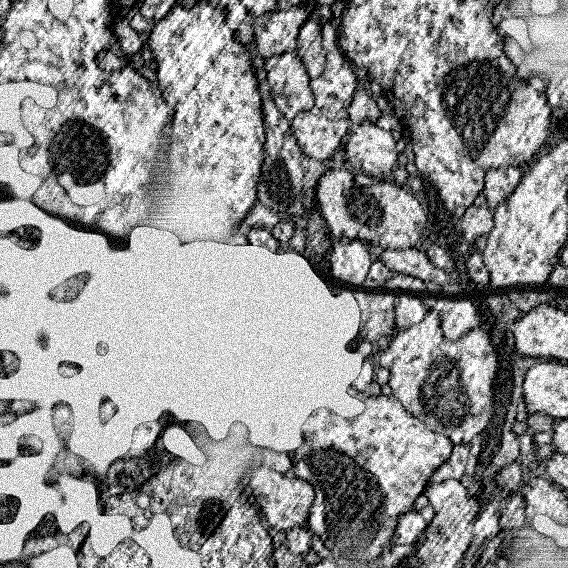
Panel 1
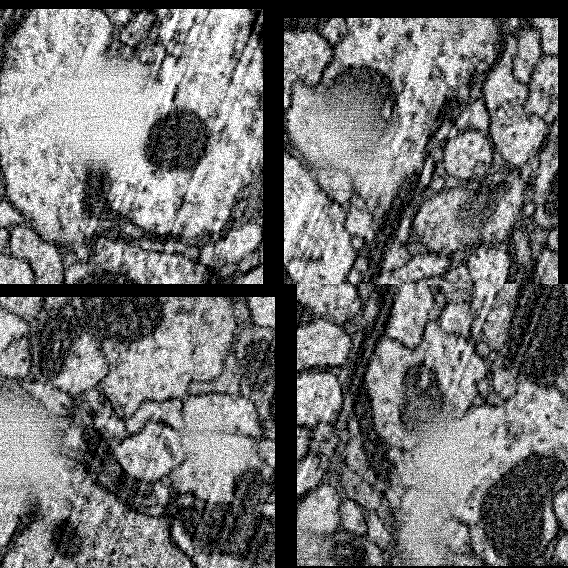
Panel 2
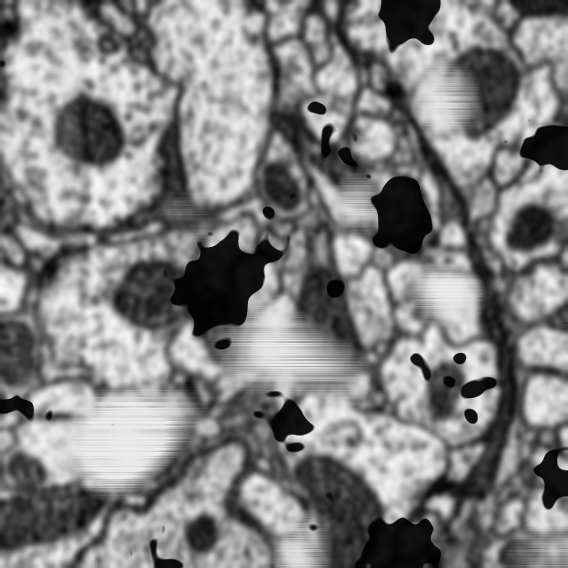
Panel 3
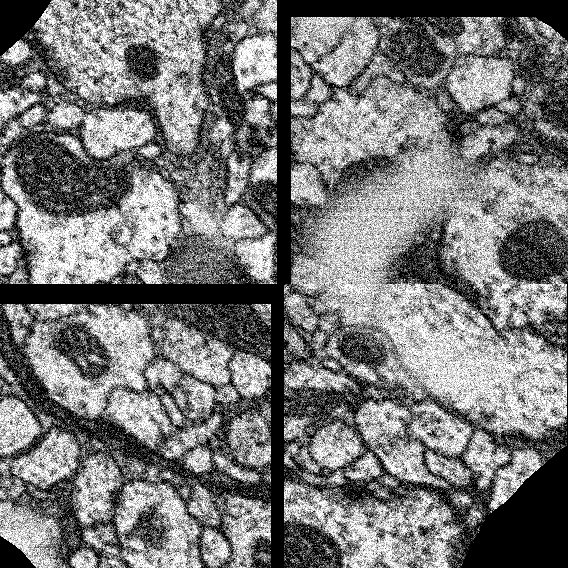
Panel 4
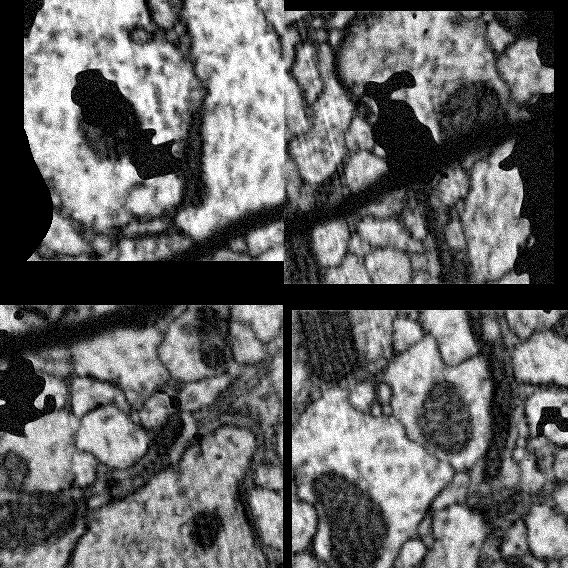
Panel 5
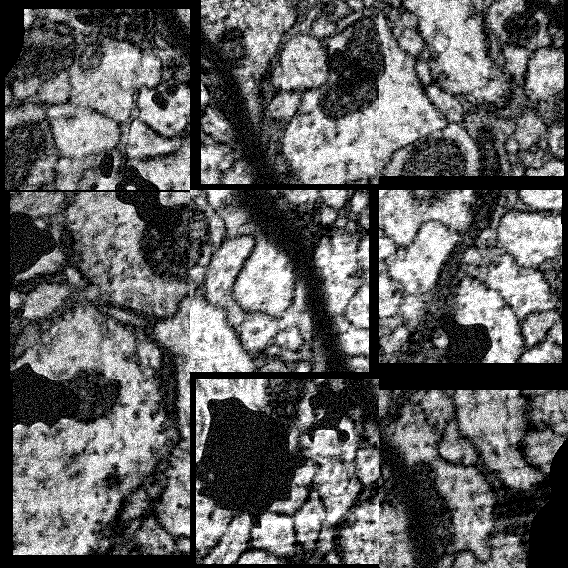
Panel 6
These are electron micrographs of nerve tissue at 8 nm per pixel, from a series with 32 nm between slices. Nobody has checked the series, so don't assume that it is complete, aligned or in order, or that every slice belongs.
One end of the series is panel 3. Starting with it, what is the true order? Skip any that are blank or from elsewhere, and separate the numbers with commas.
3, 4, 2, 1, 5, 6

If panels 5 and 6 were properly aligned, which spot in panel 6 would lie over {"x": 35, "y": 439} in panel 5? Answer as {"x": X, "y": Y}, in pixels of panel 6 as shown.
{"x": 102, "y": 90}

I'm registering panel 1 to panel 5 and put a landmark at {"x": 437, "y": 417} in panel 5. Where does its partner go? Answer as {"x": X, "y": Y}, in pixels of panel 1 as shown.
{"x": 436, "y": 394}

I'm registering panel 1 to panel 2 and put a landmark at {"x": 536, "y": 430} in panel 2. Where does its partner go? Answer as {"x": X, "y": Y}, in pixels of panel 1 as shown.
{"x": 329, "y": 422}

